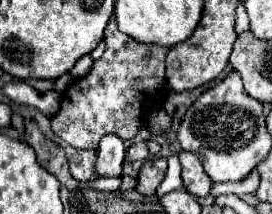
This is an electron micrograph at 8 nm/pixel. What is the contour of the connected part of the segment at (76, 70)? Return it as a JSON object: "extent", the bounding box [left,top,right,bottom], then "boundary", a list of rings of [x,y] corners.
{"extent":[70,55,92,79],"boundary":[[[84,55],[84,57],[80,57],[78,61],[76,61],[76,65],[72,67],[72,71],[70,71],[70,75],[74,77],[74,79],[80,79],[80,77],[84,77],[88,71],[90,71],[90,67],[92,67],[92,57],[90,55]]]}

